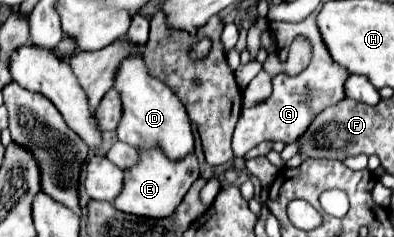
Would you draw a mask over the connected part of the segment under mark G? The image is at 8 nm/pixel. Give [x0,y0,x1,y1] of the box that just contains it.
[233,16,347,158]

